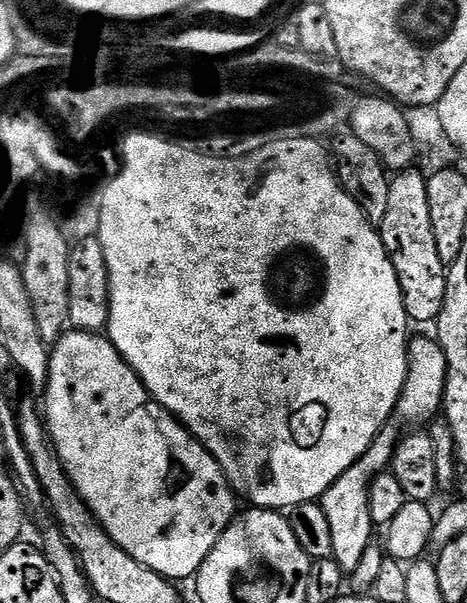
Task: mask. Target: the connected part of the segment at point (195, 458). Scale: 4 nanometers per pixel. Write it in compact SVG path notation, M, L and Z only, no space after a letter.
M68 331L55 341L50 349L48 381L43 385L42 393L44 393L42 416L48 430L48 440L51 441L52 448L55 449L56 457L62 463L66 475L72 480L76 494L84 500L88 509L96 516L96 524L102 526L106 535L110 535L112 542L118 547L122 547L122 551L126 551L126 555L130 555L130 559L138 559L138 563L145 565L150 571L167 577L173 583L181 583L180 581L186 580L187 577L188 580L195 578L206 555L210 555L210 551L214 551L218 539L238 513L238 508L236 509L237 494L226 479L222 467L214 459L214 455L210 455L210 451L206 451L206 447L196 440L167 409L163 409L157 401L152 400L151 393L141 383L139 375L130 368L126 359L122 359L122 355L112 346L107 336L100 333Z

